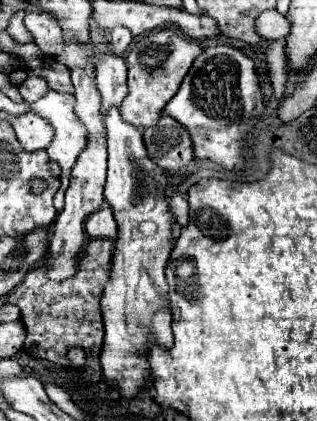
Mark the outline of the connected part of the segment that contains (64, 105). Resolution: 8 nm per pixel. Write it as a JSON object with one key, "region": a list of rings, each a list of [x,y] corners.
{"region":[[[47,91],[45,97],[41,97],[35,103],[31,103],[31,111],[39,113],[43,119],[47,119],[53,125],[53,129],[55,129],[55,137],[53,137],[53,143],[47,147],[47,155],[49,155],[51,161],[57,161],[61,165],[61,169],[63,169],[63,173],[61,173],[61,177],[63,177],[63,189],[59,189],[57,195],[55,195],[55,209],[63,211],[63,207],[65,207],[63,199],[65,199],[65,191],[69,187],[71,169],[73,169],[77,157],[81,155],[81,149],[85,149],[85,141],[87,141],[87,137],[85,137],[85,125],[81,125],[81,121],[77,121],[77,115],[73,113],[73,95],[69,95],[69,93]]]}

